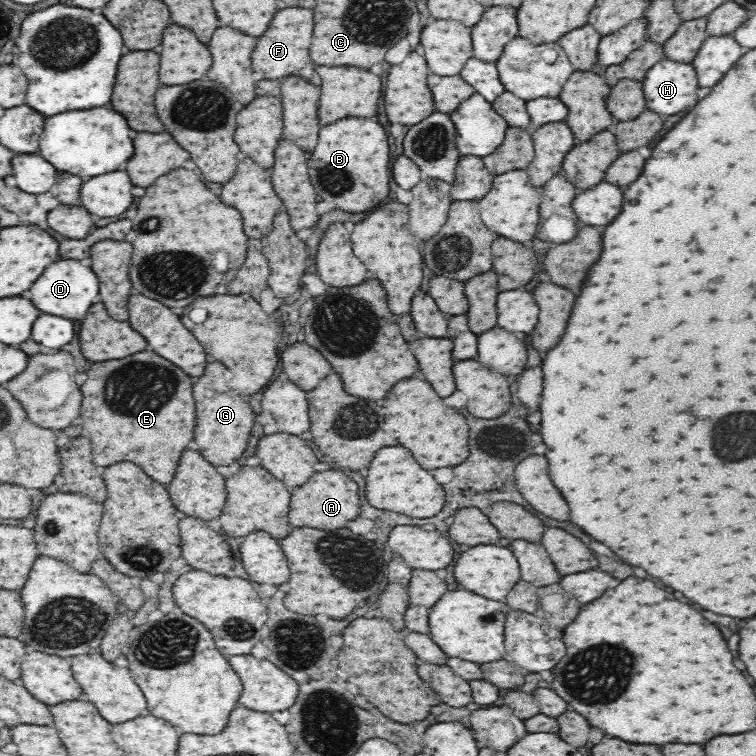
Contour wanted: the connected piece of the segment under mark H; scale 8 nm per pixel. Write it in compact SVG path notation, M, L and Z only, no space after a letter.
M662 60L646 72L646 80L641 82L648 108L658 114L672 116L698 102L698 78L690 64Z

